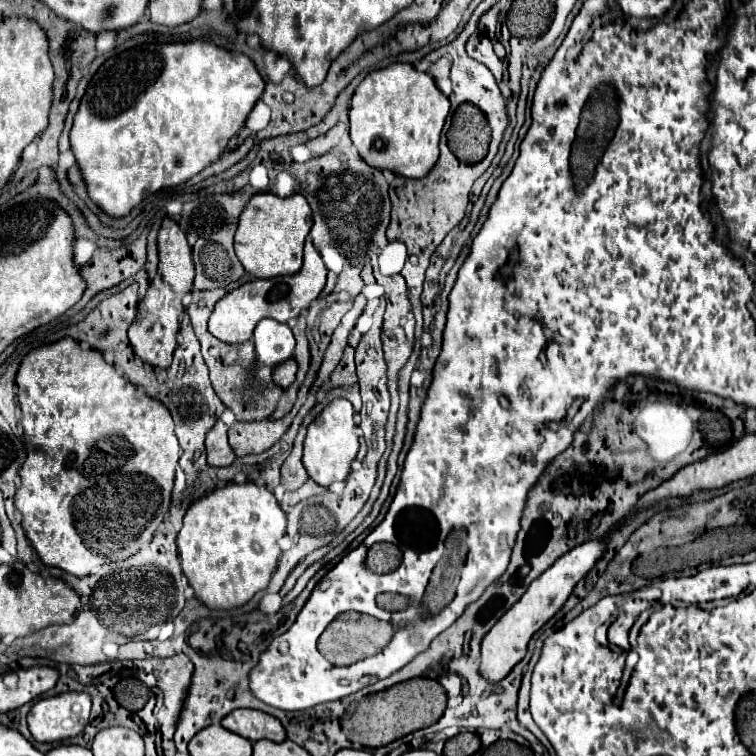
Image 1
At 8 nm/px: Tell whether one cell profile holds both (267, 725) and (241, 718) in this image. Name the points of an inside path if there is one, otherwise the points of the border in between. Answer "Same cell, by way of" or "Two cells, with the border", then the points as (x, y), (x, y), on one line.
Same cell, by way of (269, 723)

